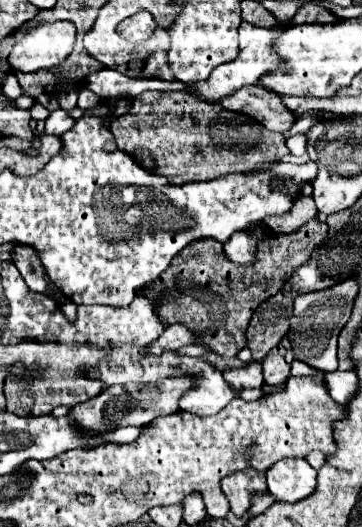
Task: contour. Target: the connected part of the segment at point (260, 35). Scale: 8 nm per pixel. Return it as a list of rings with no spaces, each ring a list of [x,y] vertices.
[[[241,24],[239,26],[239,48],[241,48],[241,52],[239,52],[239,58],[235,62],[217,66],[207,82],[191,84],[191,88],[195,90],[197,96],[203,96],[205,100],[223,98],[223,96],[229,96],[229,92],[233,92],[245,84],[257,84],[261,74],[273,74],[277,70],[289,70],[289,66],[285,66],[285,62],[281,62],[281,56],[273,50],[273,38],[271,38],[269,30],[255,28],[253,24]]]

